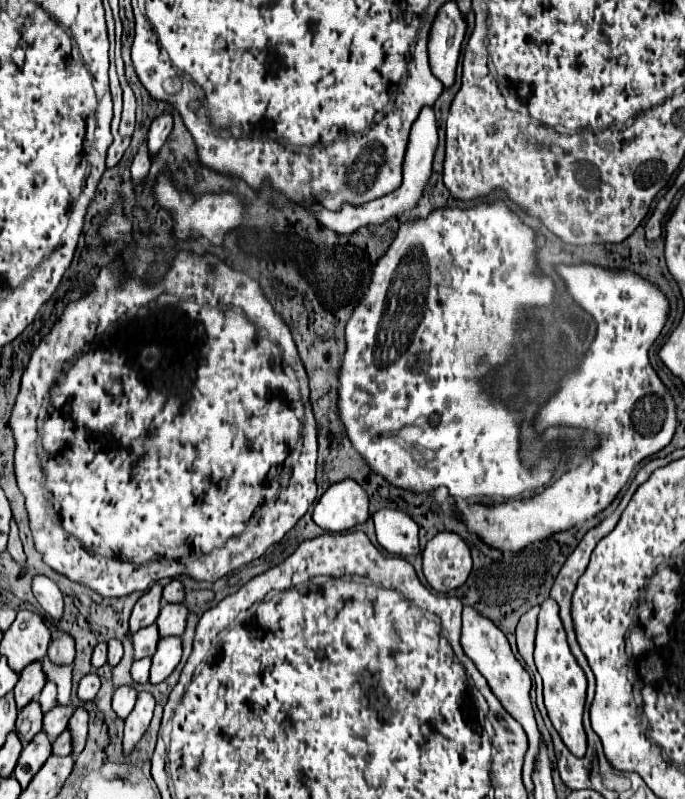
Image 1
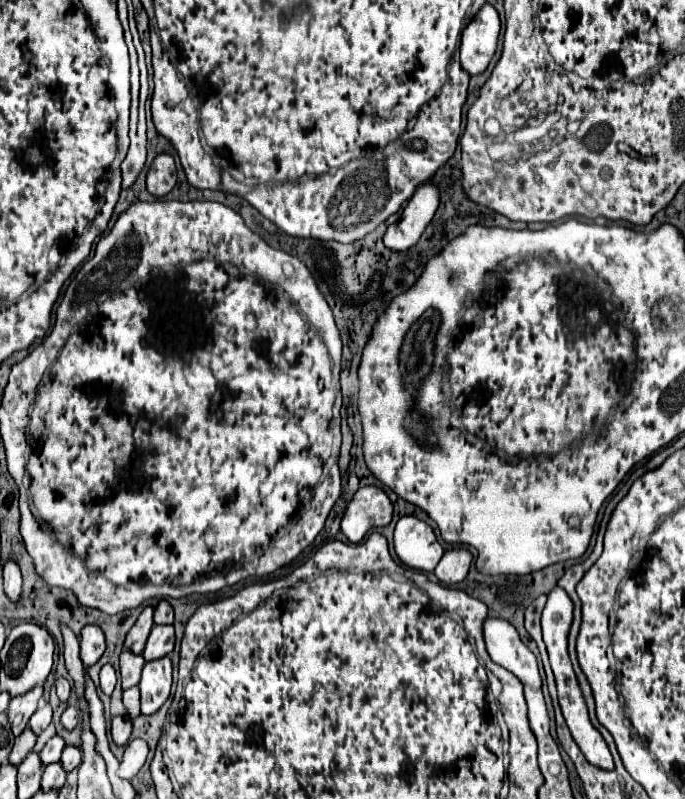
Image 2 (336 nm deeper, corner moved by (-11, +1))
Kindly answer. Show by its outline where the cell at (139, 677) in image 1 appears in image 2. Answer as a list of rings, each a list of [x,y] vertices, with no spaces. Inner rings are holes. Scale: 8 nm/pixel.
[[[129,688],[123,692],[123,706],[125,706],[125,718],[135,720],[139,716],[139,688]]]

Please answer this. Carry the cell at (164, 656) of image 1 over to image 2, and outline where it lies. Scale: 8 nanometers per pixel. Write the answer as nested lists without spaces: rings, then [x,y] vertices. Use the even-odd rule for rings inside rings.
[[[169,656],[145,664],[139,690],[141,690],[141,714],[143,716],[155,714],[165,704],[165,700],[169,698],[169,690],[171,690]]]

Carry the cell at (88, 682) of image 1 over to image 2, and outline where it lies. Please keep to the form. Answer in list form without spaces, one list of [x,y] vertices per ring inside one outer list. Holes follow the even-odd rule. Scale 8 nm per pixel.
[[[67,706],[63,716],[61,716],[61,726],[71,732],[77,724],[79,724],[79,712],[77,712],[77,708],[75,706]]]

